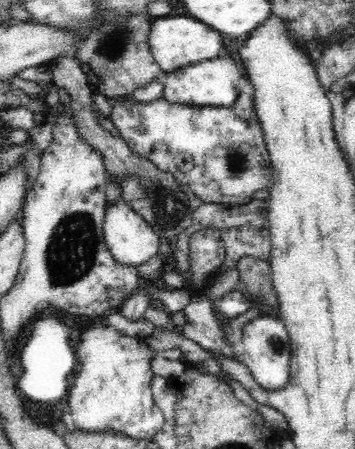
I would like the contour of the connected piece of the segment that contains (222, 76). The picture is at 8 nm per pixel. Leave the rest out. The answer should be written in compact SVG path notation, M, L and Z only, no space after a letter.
M223 53L217 58L164 74L163 97L168 102L185 103L186 106L230 107L238 98L240 77L244 77L244 66L230 53Z

